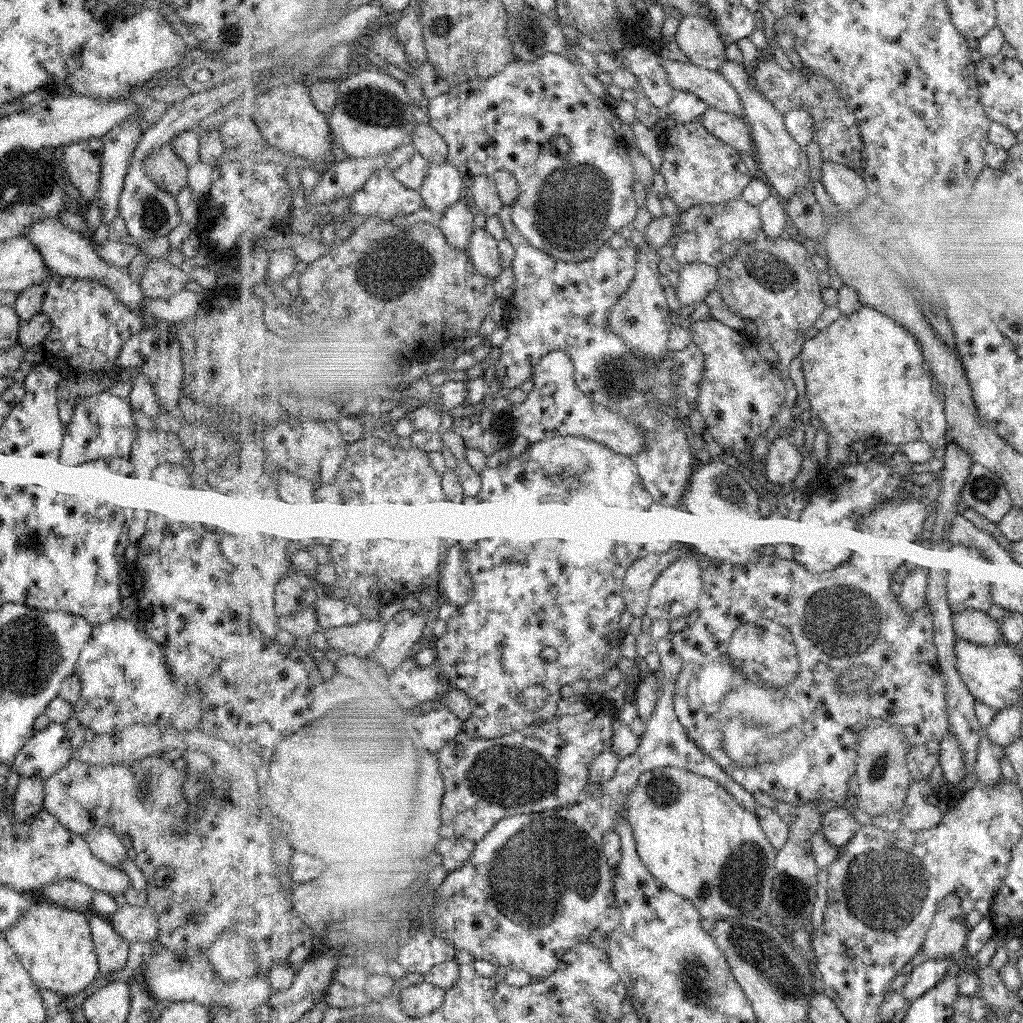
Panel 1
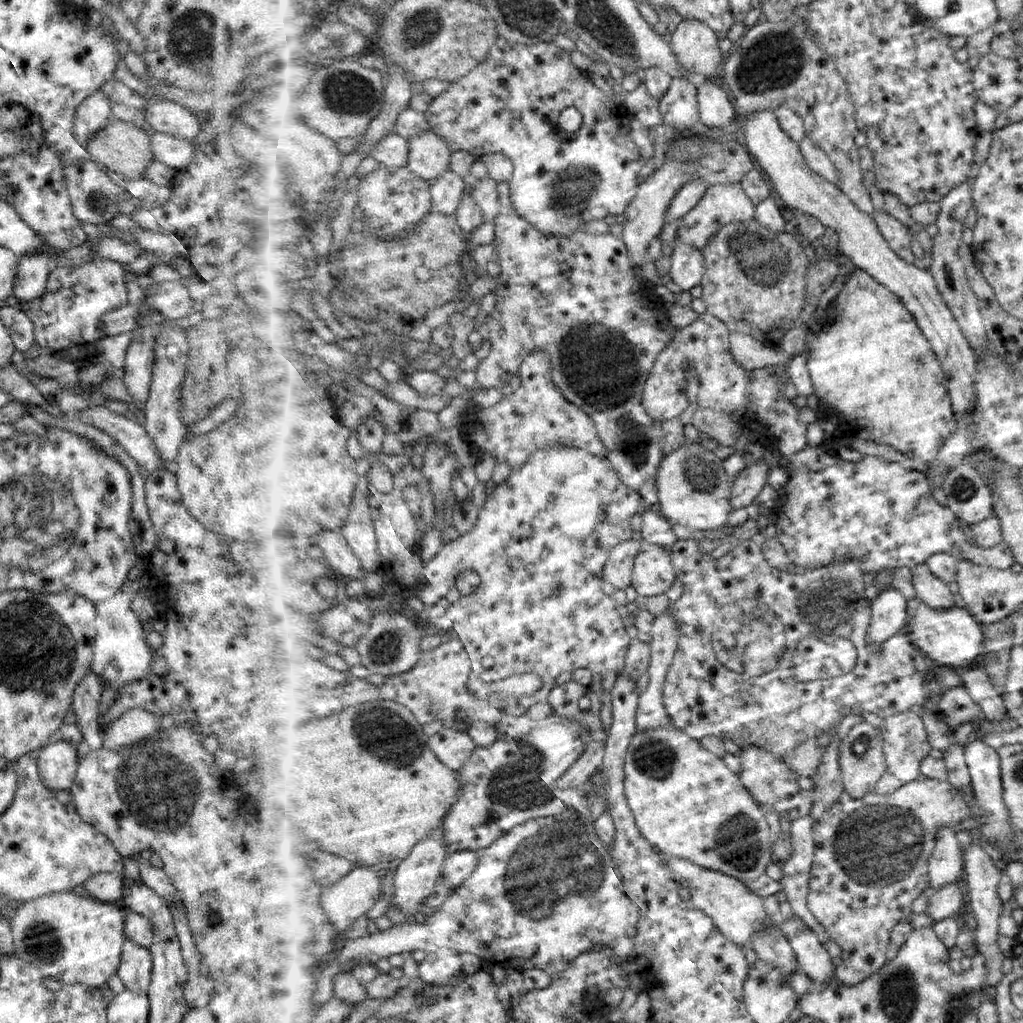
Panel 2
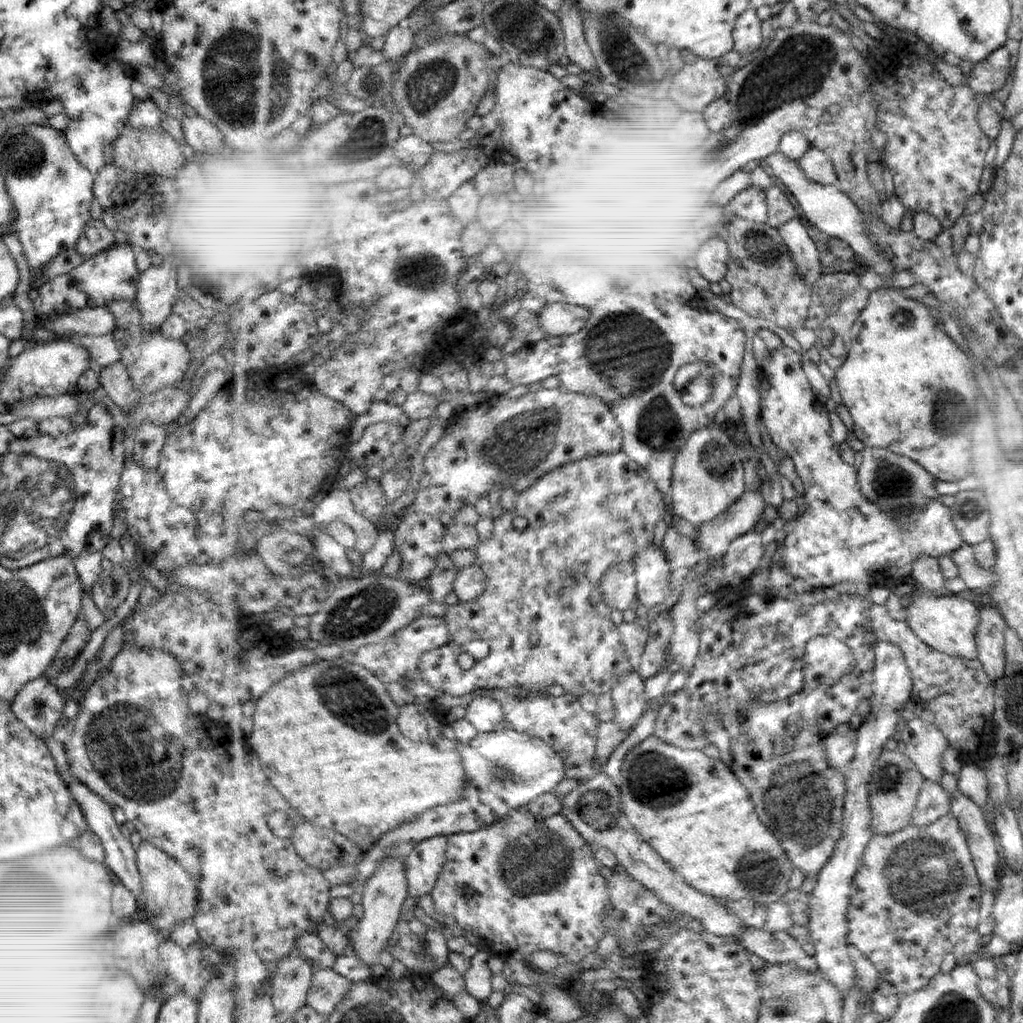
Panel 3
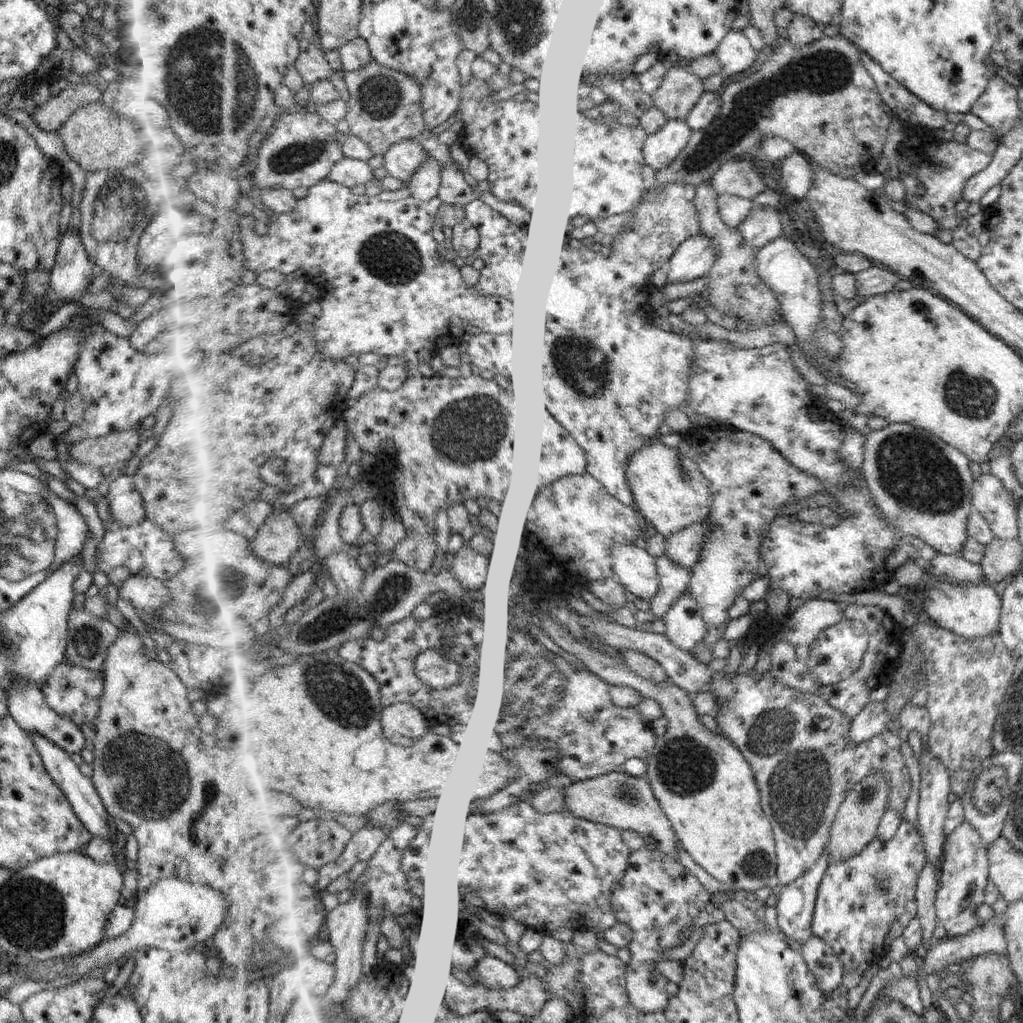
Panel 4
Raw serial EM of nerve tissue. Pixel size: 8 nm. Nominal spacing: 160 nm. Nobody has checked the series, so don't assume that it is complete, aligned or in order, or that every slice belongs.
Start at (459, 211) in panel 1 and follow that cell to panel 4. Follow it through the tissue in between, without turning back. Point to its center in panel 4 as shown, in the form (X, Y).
(425, 184)

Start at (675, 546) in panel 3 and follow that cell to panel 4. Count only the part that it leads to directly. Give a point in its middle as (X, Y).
(674, 579)

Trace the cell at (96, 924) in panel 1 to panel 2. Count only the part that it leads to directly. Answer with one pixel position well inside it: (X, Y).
(135, 968)

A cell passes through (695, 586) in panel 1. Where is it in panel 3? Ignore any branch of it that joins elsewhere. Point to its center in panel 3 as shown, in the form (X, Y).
(654, 580)

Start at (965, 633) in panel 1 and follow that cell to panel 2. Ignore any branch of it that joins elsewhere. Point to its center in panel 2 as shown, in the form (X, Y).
(934, 593)

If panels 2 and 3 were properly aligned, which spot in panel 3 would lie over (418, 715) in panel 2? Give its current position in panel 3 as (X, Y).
(387, 686)

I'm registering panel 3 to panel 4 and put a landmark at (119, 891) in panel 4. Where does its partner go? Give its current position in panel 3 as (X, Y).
(114, 873)

